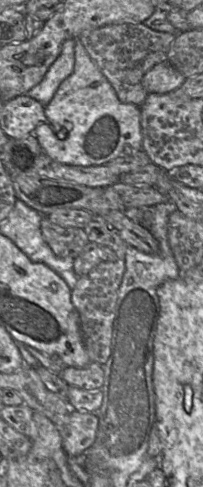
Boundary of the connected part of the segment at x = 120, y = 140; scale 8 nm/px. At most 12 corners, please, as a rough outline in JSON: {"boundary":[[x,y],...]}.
{"boundary":[[75,38],[73,73],[33,135],[53,160],[101,166],[142,149],[122,103]]}

